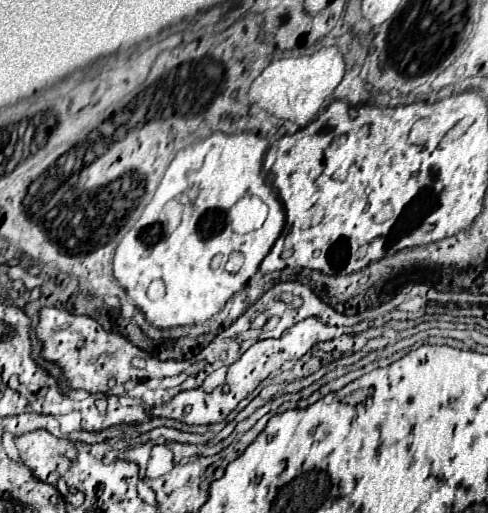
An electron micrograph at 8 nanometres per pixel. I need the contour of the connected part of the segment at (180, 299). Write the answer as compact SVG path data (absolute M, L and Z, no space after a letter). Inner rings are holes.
M216 132L210 138L204 138L196 144L180 150L174 156L174 160L170 162L170 166L166 168L164 178L158 184L154 198L146 206L144 214L136 220L132 230L120 240L116 254L114 254L116 280L128 292L130 300L144 312L146 320L152 326L166 330L166 328L176 328L176 326L194 326L194 324L210 320L260 268L260 262L270 252L274 242L278 240L278 236L284 228L284 222L286 222L284 206L278 198L278 192L274 190L274 186L268 182L268 178L262 172L266 150L268 150L268 140L258 134ZM252 194L260 196L270 206L266 226L254 230L252 234L236 236L230 230L226 214L232 204L236 204L240 198L252 196ZM176 204L182 206L182 218L180 218L178 226L176 226ZM236 250L244 254L244 264L236 274L230 274L226 270L226 262L228 262L230 254Z

